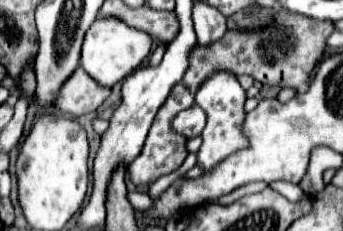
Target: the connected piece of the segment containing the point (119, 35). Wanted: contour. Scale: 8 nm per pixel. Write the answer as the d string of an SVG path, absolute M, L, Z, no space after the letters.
M97 17L97 21L85 33L79 65L85 69L85 73L89 73L89 77L101 83L101 87L113 87L143 63L143 59L149 55L151 43L153 39L145 31L133 29L115 17Z

